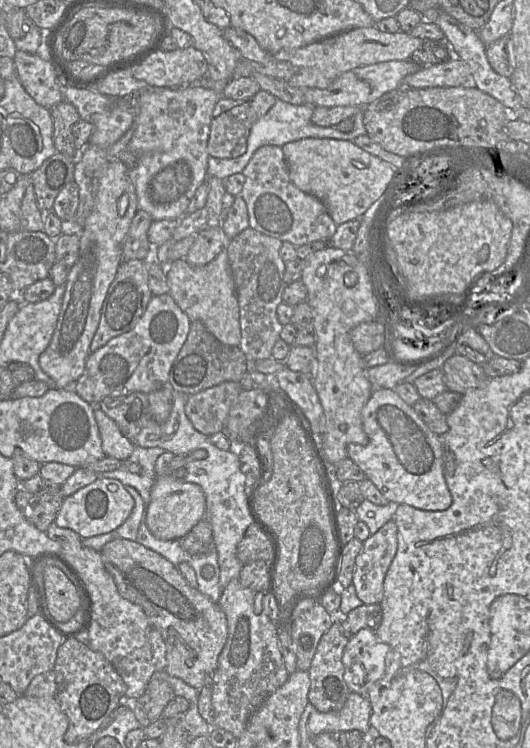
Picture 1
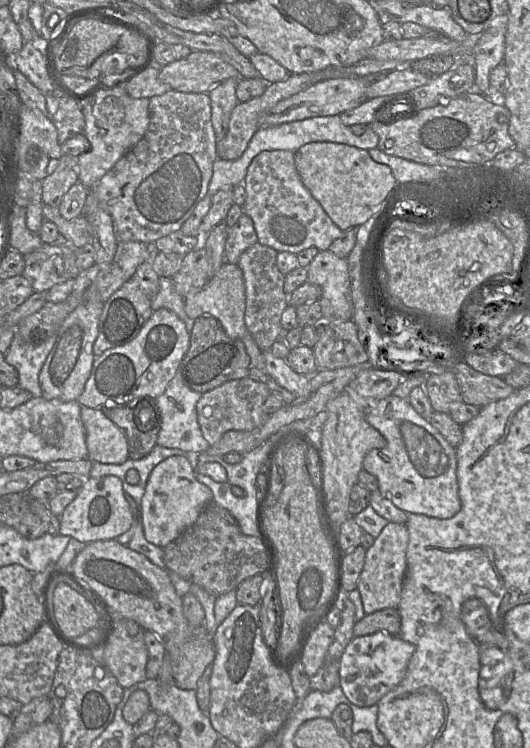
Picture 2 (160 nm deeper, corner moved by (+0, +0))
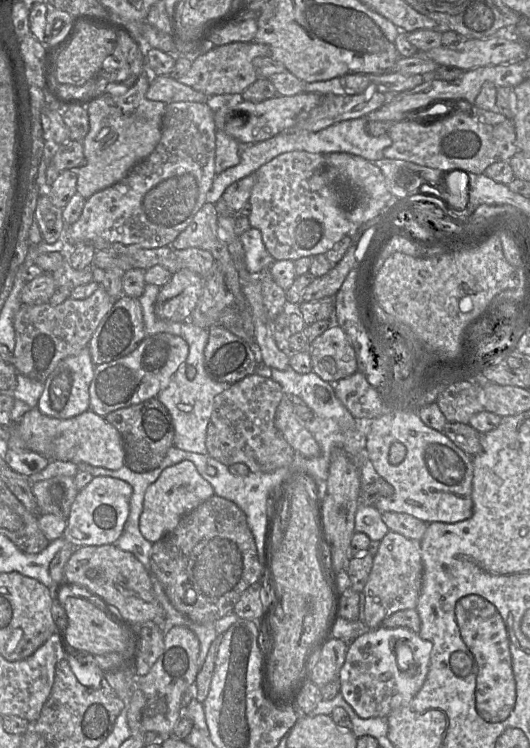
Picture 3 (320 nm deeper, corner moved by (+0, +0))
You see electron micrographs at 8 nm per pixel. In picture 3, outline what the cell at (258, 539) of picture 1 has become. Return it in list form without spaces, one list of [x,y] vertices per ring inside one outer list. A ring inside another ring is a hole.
[[[217,495],[186,514],[172,531],[153,543],[150,564],[171,604],[197,623],[215,623],[234,612],[243,592],[252,584],[262,581],[263,573],[256,542],[245,512],[234,502]]]

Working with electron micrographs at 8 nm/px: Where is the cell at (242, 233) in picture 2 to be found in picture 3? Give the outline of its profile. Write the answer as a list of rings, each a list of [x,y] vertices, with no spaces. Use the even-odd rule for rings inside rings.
[[[251,227],[239,238],[245,251],[246,267],[251,274],[260,274],[262,270],[269,269],[276,261],[266,249],[258,229]]]

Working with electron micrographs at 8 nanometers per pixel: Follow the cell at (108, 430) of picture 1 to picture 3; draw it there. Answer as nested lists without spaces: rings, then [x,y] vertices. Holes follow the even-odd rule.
[[[37,407],[24,414],[18,425],[18,434],[27,449],[39,453],[50,461],[81,462],[109,470],[125,465],[125,451],[121,435],[104,417],[87,410],[69,419],[58,419],[42,414]]]

